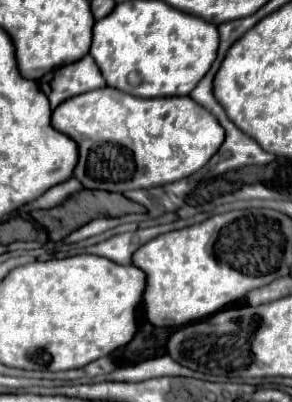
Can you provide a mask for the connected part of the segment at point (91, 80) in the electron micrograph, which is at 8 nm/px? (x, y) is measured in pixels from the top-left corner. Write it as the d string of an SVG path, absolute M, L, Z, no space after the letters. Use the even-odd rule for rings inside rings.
M85 55L77 63L59 67L51 75L43 77L39 83L45 95L49 97L51 109L55 109L59 103L63 103L69 97L75 97L93 89L101 89L107 85L91 55Z

